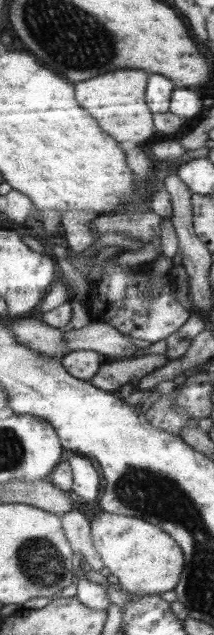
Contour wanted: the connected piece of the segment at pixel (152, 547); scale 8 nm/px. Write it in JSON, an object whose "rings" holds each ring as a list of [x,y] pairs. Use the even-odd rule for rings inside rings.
{"rings":[[[101,512],[90,519],[91,538],[96,551],[100,554],[104,567],[119,579],[120,588],[132,595],[139,597],[159,595],[162,592],[173,591],[180,583],[181,573],[184,569],[184,554],[177,541],[167,532],[164,532],[159,525],[149,524],[141,517],[125,516],[110,512]]]}

